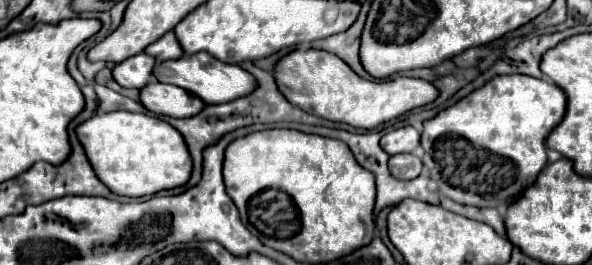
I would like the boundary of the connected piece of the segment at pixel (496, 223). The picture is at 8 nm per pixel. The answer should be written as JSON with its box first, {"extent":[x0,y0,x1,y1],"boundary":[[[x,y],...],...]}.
{"extent":[441,198,505,236],"boundary":[[[443,198],[441,200],[441,206],[449,212],[455,212],[455,214],[461,214],[465,218],[471,218],[471,220],[477,220],[477,222],[483,222],[483,224],[489,224],[499,236],[505,236],[505,224],[503,224],[503,216],[499,214],[499,210],[495,208],[475,208],[475,206],[463,206],[463,204],[457,204],[449,198]]]}

